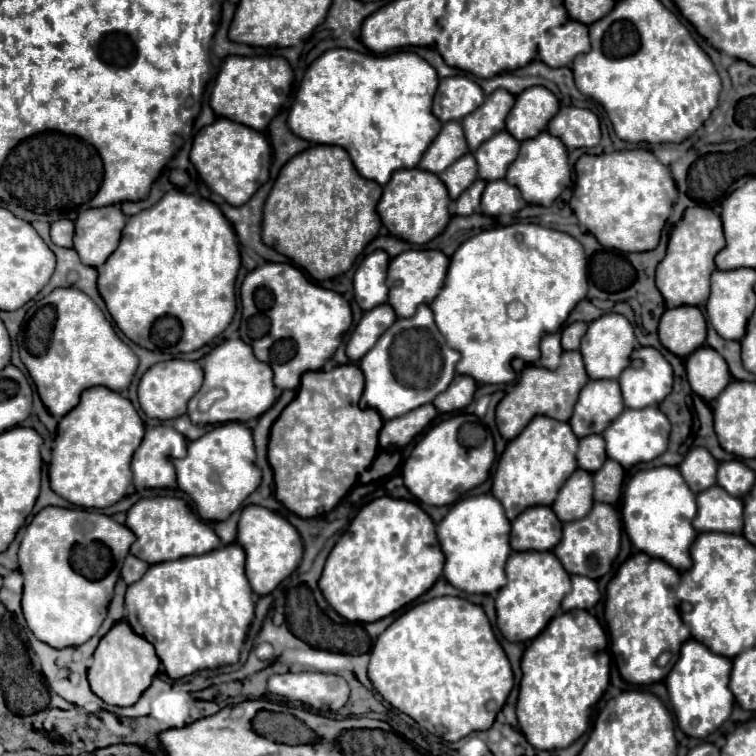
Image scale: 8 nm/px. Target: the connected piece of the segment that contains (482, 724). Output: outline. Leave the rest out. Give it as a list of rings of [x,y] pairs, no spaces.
[[[436,597],[436,599],[430,599],[426,603],[418,603],[414,607],[410,607],[406,613],[402,613],[374,643],[372,647],[372,657],[370,657],[370,665],[368,665],[368,677],[370,681],[374,683],[374,687],[378,689],[378,693],[388,701],[392,703],[396,709],[400,709],[402,713],[410,715],[420,727],[428,729],[430,733],[446,739],[446,741],[458,741],[462,737],[466,737],[468,733],[472,731],[484,731],[484,729],[490,729],[498,711],[504,707],[506,703],[506,697],[514,685],[514,673],[512,673],[512,667],[510,667],[510,661],[504,653],[504,649],[500,647],[500,643],[496,641],[496,635],[490,627],[490,621],[486,617],[486,613],[482,611],[480,605],[474,605],[470,603],[468,599],[462,599],[462,597]]]

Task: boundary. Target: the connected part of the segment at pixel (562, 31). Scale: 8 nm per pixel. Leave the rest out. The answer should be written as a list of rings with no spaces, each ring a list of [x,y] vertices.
[[[568,19],[564,25],[554,27],[546,33],[546,39],[538,47],[538,59],[548,67],[566,67],[576,55],[588,53],[588,27],[580,21]]]

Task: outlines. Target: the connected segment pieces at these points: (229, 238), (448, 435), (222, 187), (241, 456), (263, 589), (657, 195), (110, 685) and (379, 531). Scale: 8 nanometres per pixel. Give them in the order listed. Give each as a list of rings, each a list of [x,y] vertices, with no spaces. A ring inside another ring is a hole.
[[[172,189],[156,205],[128,217],[118,249],[100,267],[98,289],[114,323],[124,335],[128,335],[130,341],[138,343],[140,347],[150,347],[154,341],[160,347],[168,347],[166,351],[176,355],[200,349],[230,325],[236,313],[234,283],[238,269],[240,269],[240,251],[236,233],[230,221],[222,215],[222,211],[208,199],[202,199],[200,195],[190,195],[180,189]],[[180,325],[182,325],[182,337],[178,339],[176,345],[170,347],[170,339],[176,339],[170,335],[180,333]]]
[[[468,415],[450,417],[438,425],[434,425],[412,449],[408,461],[402,467],[404,485],[410,489],[413,497],[424,505],[450,505],[458,501],[466,491],[478,487],[489,476],[496,461],[494,440],[490,435],[478,447],[464,447],[460,443],[460,427],[470,421]]]
[[[224,117],[198,131],[190,151],[190,161],[198,169],[200,177],[230,205],[244,205],[269,180],[270,160],[271,147],[264,133]]]
[[[224,423],[188,443],[188,455],[174,461],[177,485],[192,497],[198,516],[204,521],[228,519],[244,499],[260,485],[262,471],[256,467],[252,431],[242,423]]]
[[[248,505],[242,509],[236,541],[246,551],[246,577],[256,595],[268,595],[274,591],[300,565],[302,559],[302,539],[296,527],[276,511],[260,505]]]
[[[628,149],[602,155],[582,155],[576,165],[576,187],[570,207],[578,223],[604,247],[622,253],[650,251],[658,245],[662,227],[676,201],[676,183],[670,169],[648,149]]]
[[[118,621],[102,639],[98,649],[94,651],[92,665],[88,669],[88,681],[92,691],[106,701],[108,705],[134,705],[140,695],[148,689],[152,677],[160,669],[160,659],[156,655],[154,645],[150,645],[144,637],[140,637],[126,621]]]
[[[378,497],[360,509],[360,513],[352,519],[348,531],[330,551],[320,577],[320,589],[332,609],[344,619],[372,623],[418,599],[438,581],[438,577],[442,575],[442,567],[444,553],[440,549],[432,519],[412,501]]]

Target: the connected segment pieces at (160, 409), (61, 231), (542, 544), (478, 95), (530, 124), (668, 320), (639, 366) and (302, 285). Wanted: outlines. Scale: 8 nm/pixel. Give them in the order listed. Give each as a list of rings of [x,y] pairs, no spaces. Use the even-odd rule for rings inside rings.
[[[170,359],[170,361],[156,363],[142,375],[140,385],[138,385],[138,401],[140,401],[142,411],[148,417],[166,421],[166,419],[184,415],[188,401],[198,393],[200,387],[202,387],[202,367],[198,361]]]
[[[58,219],[58,221],[54,221],[52,229],[50,229],[50,237],[60,247],[72,247],[74,223],[70,219]]]
[[[536,505],[522,511],[512,521],[510,545],[518,549],[554,549],[562,537],[562,523],[548,505]]]
[[[446,77],[438,85],[432,111],[442,123],[460,121],[478,105],[482,105],[482,101],[482,89],[468,77]]]
[[[530,87],[516,97],[516,105],[506,117],[506,129],[518,141],[536,137],[546,129],[554,113],[558,113],[556,95],[546,87]]]
[[[680,305],[660,317],[658,335],[662,345],[678,357],[688,357],[706,341],[706,319],[698,307]]]
[[[638,347],[618,381],[624,405],[644,409],[646,405],[658,405],[672,391],[672,367],[658,349]]]
[[[264,263],[264,265],[256,267],[254,271],[250,271],[240,287],[240,301],[242,301],[242,315],[264,313],[270,319],[268,335],[254,341],[252,347],[254,347],[254,355],[272,367],[274,385],[280,391],[296,389],[302,373],[322,369],[324,363],[334,355],[334,351],[342,343],[344,333],[352,325],[352,311],[350,311],[348,301],[340,293],[312,283],[298,267],[294,267],[290,263]]]

